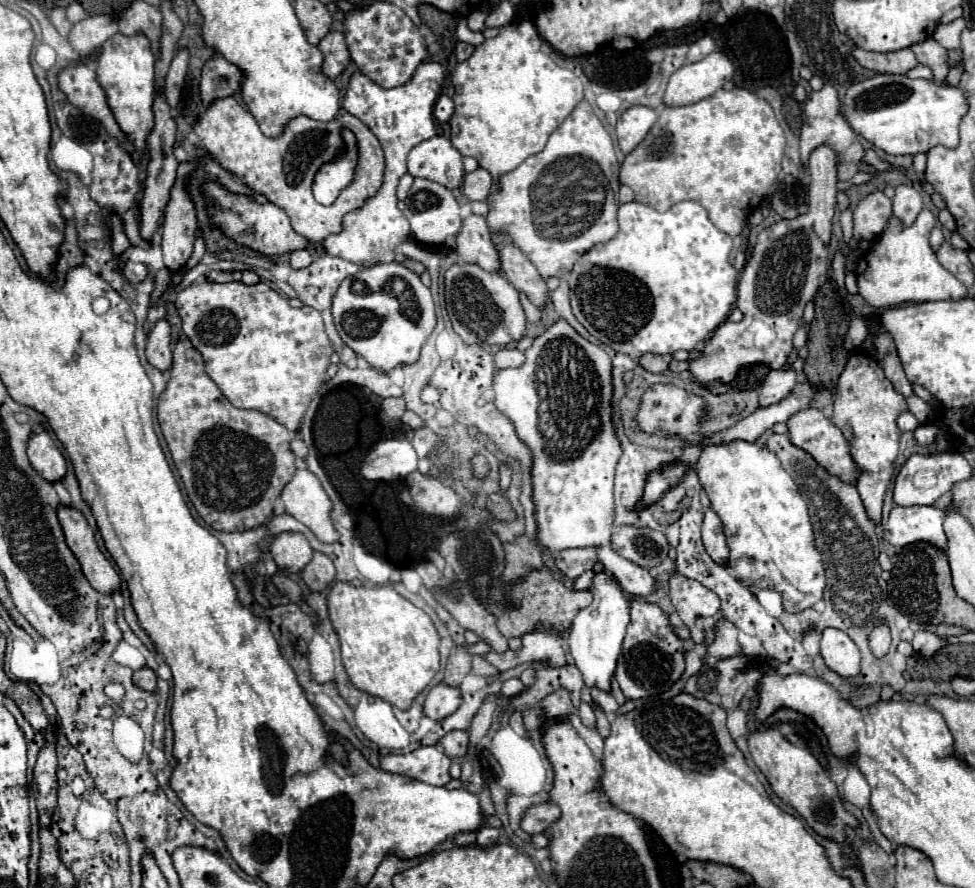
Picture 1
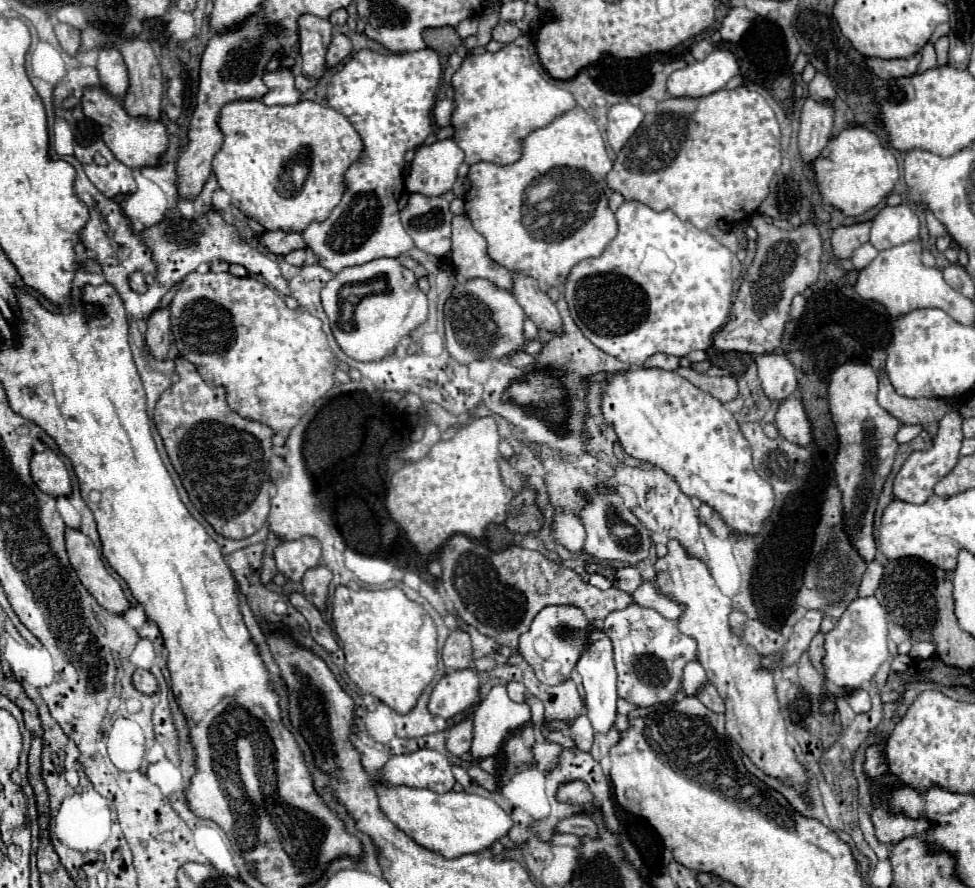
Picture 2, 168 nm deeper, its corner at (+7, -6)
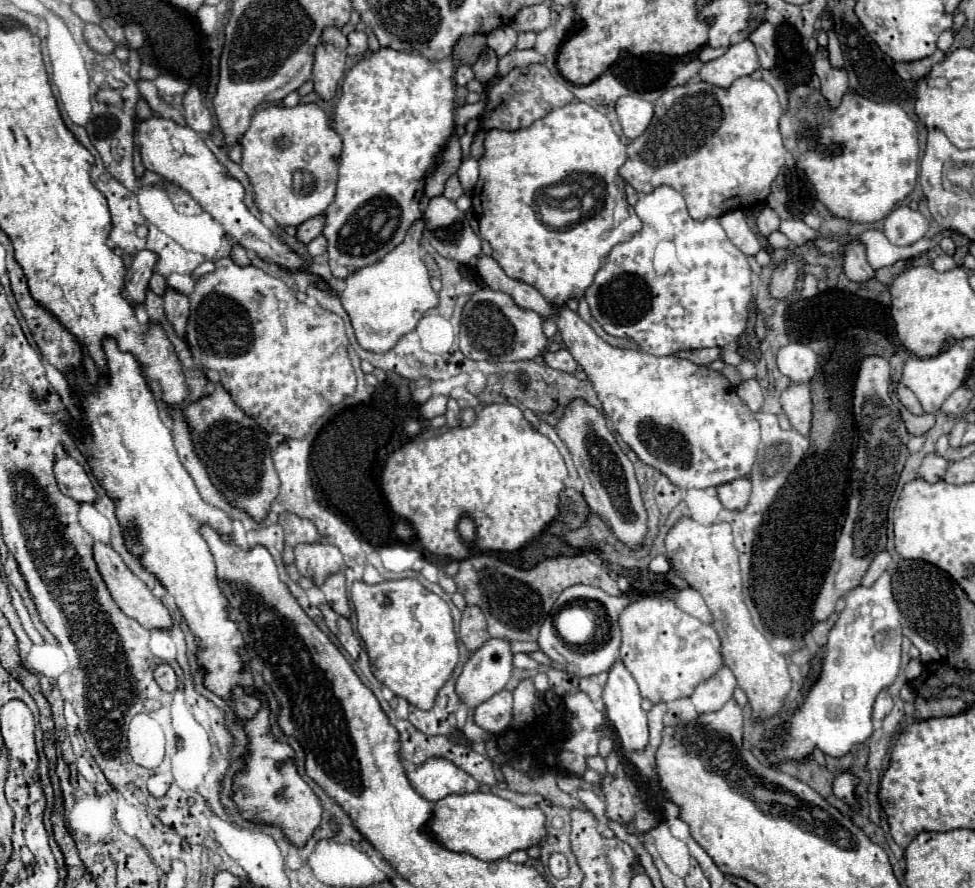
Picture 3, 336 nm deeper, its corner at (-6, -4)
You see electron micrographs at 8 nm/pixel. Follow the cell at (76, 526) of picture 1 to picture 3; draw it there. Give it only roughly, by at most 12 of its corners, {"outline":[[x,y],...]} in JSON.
{"outline":[[111,545],[95,563],[121,611],[145,629],[171,629],[169,609]]}

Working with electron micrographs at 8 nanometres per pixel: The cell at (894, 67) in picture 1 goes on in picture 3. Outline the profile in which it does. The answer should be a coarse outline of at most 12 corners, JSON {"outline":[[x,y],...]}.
{"outline":[[937,49],[931,57],[895,63],[899,77],[919,81],[929,75],[931,67],[945,59]]}

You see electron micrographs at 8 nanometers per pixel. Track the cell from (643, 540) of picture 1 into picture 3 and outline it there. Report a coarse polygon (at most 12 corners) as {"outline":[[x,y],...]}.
{"outline":[[571,399],[557,435],[591,511],[637,547],[647,533],[633,463],[599,409]]}

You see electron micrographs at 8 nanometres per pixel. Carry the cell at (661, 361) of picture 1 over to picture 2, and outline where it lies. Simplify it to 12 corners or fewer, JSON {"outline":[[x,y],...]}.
{"outline":[[662,353],[650,357],[644,367],[674,371],[678,359]]}

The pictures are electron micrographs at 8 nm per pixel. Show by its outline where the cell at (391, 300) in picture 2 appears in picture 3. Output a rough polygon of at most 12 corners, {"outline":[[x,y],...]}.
{"outline":[[425,219],[345,279],[341,305],[373,353],[437,307],[421,259]]}

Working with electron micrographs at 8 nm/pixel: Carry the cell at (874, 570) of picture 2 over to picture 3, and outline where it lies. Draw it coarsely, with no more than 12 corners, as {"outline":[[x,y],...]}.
{"outline":[[881,551],[873,557],[861,583],[869,587],[889,567],[891,555]]}

